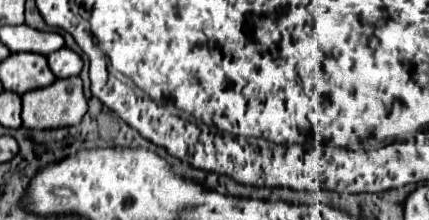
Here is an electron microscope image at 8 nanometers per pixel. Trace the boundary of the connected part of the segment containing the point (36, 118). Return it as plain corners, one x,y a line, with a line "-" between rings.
80,77
56,79
48,87
34,89
34,91
28,91
22,95
22,125
30,131
78,125
86,111
88,111
88,103
82,93
82,79

